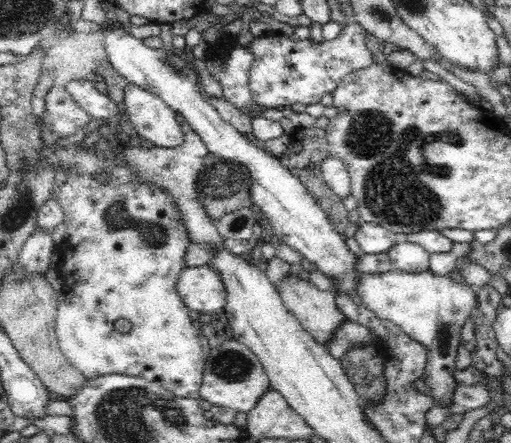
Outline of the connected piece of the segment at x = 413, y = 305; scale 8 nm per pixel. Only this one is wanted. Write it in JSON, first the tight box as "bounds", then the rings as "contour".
{"bounds":[357,268,477,406],"contour":[[[430,268],[423,273],[401,273],[397,270],[387,273],[362,273],[358,277],[357,303],[363,302],[379,319],[393,321],[407,335],[427,348],[427,363],[425,371],[429,375],[427,383],[433,389],[430,394],[435,404],[448,406],[451,403],[455,386],[458,382],[452,374],[457,357],[457,347],[460,343],[460,333],[463,323],[467,321],[471,309],[476,307],[477,297],[473,286],[453,283],[447,275],[437,277]]]}

